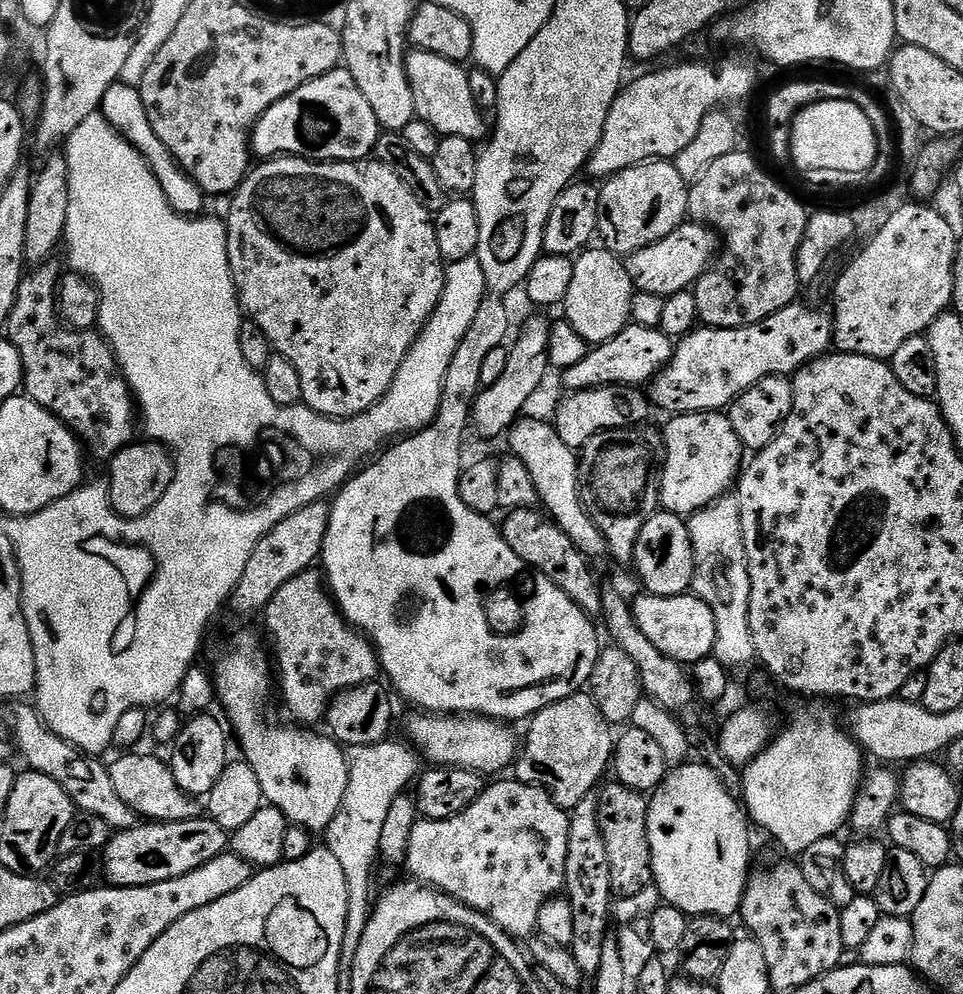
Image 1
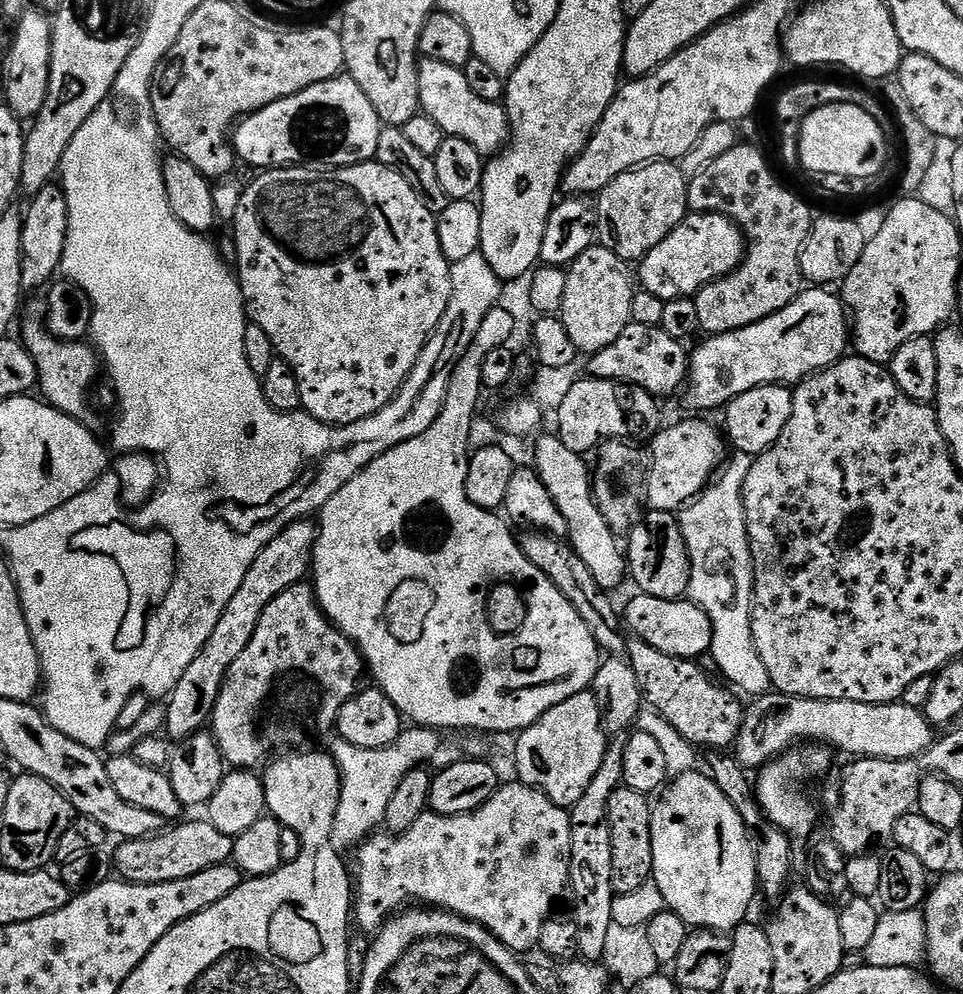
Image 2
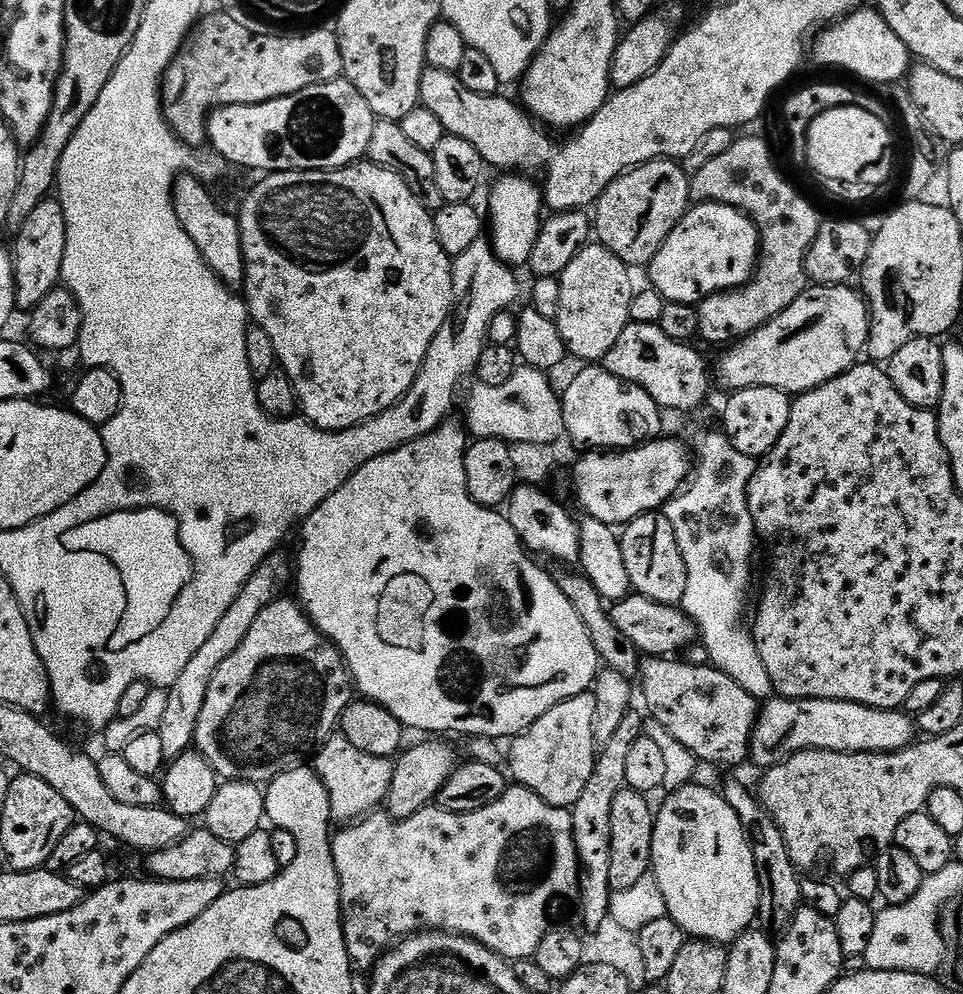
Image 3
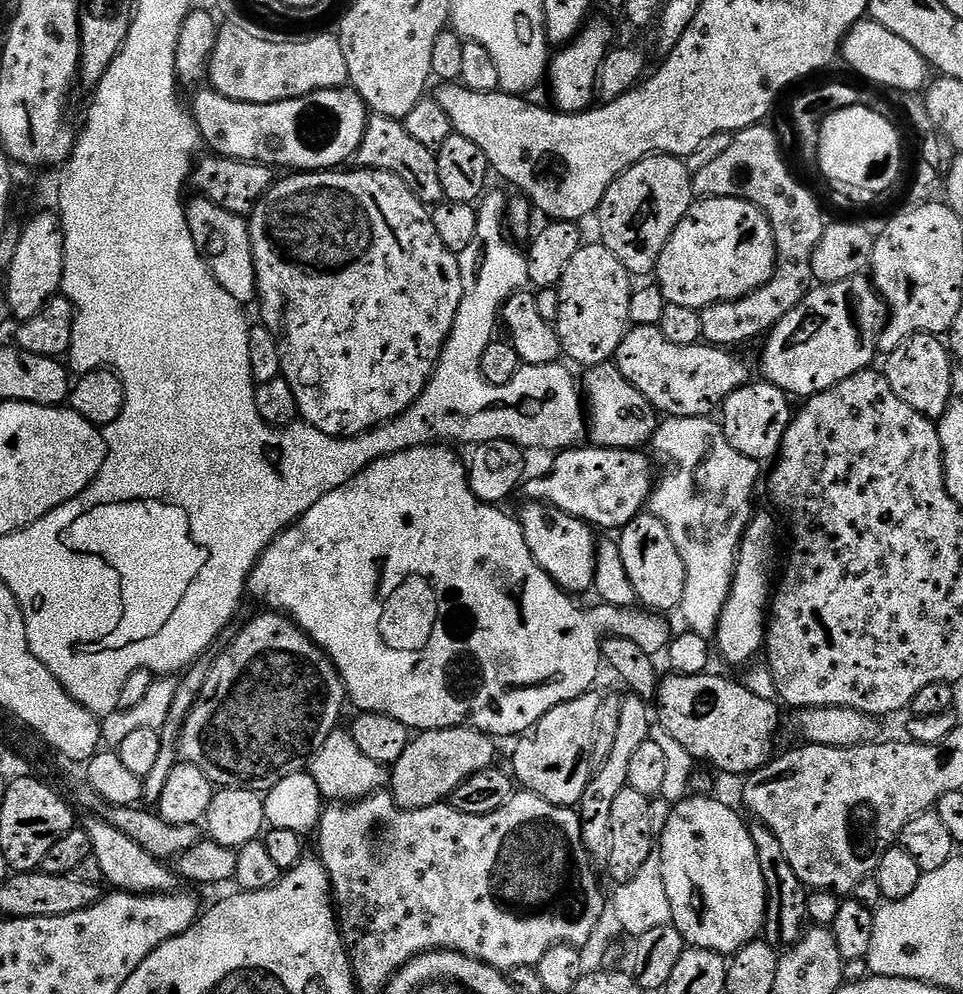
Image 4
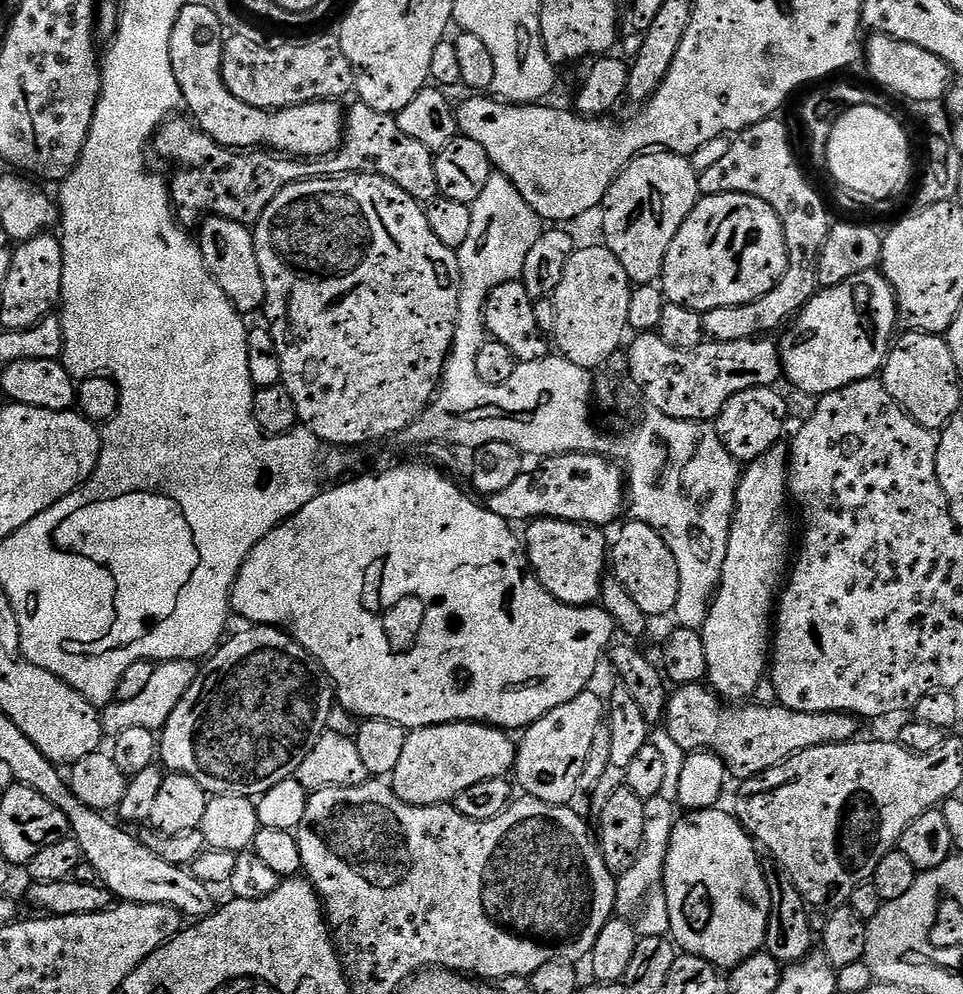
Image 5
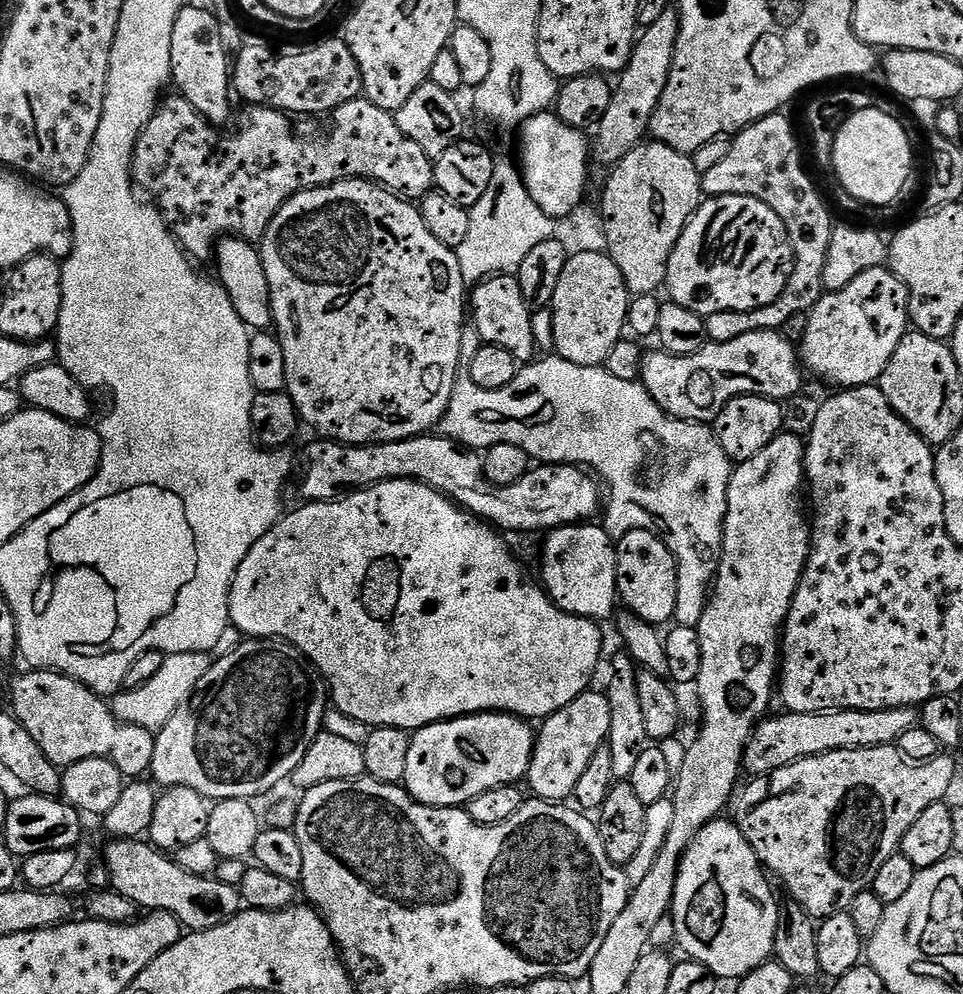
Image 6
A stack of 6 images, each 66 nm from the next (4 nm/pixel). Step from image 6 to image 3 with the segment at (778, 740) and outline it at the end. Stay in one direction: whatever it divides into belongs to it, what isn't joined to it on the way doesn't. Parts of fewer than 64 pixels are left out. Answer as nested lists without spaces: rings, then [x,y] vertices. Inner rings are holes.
[[[649,656],[641,663],[638,677],[638,688],[644,691],[644,704],[648,707],[647,715],[651,719],[662,722],[666,730],[670,730],[673,738],[678,738],[690,754],[694,754],[697,761],[708,764],[721,764],[724,768],[732,768],[735,764],[747,761],[750,756],[752,743],[752,731],[756,725],[758,702],[734,678],[730,678],[725,672],[707,664],[694,665],[687,662],[675,664],[675,659]]]

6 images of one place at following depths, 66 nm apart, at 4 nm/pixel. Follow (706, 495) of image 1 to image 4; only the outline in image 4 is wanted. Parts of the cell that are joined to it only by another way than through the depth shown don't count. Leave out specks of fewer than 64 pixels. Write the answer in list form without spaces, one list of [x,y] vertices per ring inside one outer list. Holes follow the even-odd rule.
[[[584,447],[563,449],[550,472],[525,483],[522,492],[528,495],[529,501],[548,504],[597,529],[622,530],[635,516],[641,515],[649,503],[654,487],[653,461],[640,450]]]

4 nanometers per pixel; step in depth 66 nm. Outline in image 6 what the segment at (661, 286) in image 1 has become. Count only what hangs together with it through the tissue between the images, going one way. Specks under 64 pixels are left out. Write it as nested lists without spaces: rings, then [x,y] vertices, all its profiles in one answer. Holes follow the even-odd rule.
[[[713,196],[705,199],[682,230],[668,263],[667,299],[705,318],[719,312],[749,312],[770,306],[794,270],[796,259],[786,226],[770,206],[749,196]]]

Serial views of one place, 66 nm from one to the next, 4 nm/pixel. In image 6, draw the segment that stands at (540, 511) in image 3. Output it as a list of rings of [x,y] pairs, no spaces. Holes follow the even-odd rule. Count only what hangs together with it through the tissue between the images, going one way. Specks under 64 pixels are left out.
[[[581,522],[551,529],[543,540],[544,565],[540,572],[544,575],[542,584],[548,597],[563,612],[597,622],[604,622],[608,615],[609,619],[618,608],[616,545],[613,536],[599,523]]]

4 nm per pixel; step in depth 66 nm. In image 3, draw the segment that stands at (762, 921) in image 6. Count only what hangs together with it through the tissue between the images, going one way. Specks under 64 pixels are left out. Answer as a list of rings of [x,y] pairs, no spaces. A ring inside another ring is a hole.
[[[693,782],[682,786],[676,792],[667,793],[663,798],[664,805],[658,808],[655,813],[656,825],[654,826],[654,846],[652,847],[652,870],[651,873],[656,877],[658,887],[662,890],[665,899],[667,915],[684,931],[685,937],[698,940],[712,941],[723,946],[731,945],[732,941],[737,940],[743,932],[749,931],[753,927],[760,910],[760,887],[758,886],[758,874],[754,866],[754,854],[750,854],[750,846],[746,834],[742,830],[742,822],[738,822],[738,814],[730,810],[730,806],[724,801],[723,795],[712,788],[707,788],[701,782]]]

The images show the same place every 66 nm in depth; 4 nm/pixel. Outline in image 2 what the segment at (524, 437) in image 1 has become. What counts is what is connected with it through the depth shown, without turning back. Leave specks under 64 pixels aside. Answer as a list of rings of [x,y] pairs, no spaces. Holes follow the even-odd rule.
[[[540,434],[535,440],[534,471],[550,492],[550,498],[554,498],[554,506],[558,506],[562,518],[566,518],[567,543],[586,562],[590,574],[594,574],[594,582],[602,589],[613,590],[629,575],[628,562],[621,537],[609,526],[592,499],[589,465],[583,464],[580,454],[568,450],[557,435]]]

